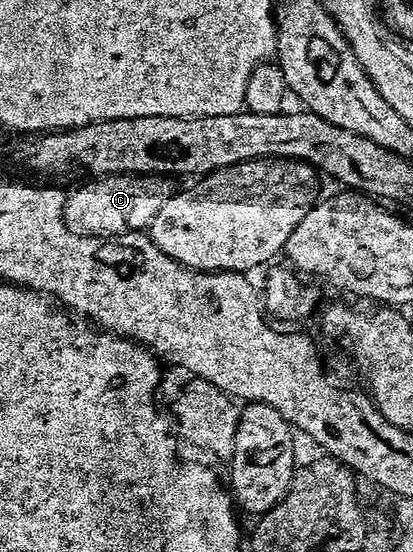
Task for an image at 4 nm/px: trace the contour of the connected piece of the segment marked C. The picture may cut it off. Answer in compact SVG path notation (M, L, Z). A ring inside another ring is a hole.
M105 175L87 181L67 194L64 219L77 232L93 237L120 237L129 231L151 228L158 209L176 191L173 180L163 175Z

